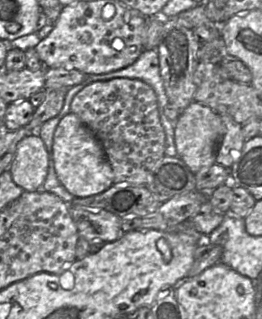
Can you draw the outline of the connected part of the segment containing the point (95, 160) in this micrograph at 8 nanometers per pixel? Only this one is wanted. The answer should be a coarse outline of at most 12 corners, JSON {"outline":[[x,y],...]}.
{"outline":[[81,119],[56,127],[52,158],[74,197],[114,184],[100,142]]}

